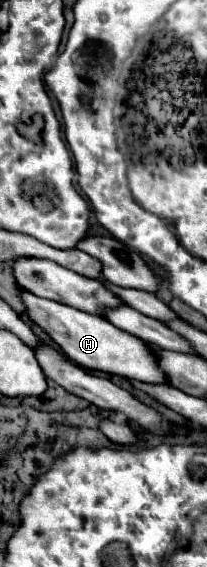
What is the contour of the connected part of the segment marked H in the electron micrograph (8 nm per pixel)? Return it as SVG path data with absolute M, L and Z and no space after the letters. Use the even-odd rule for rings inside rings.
M21 291L19 297L25 305L27 317L35 325L39 325L61 347L61 351L77 365L113 373L113 375L121 375L121 377L139 375L137 381L145 381L145 383L165 383L165 377L163 377L161 369L157 367L155 355L149 351L147 343L143 343L141 339L113 327L109 321L105 321L99 315L77 311L69 305L61 305L51 299L35 297L29 291Z

